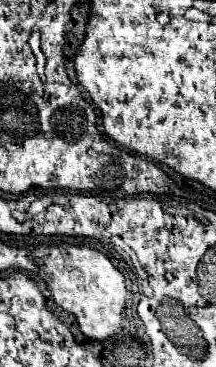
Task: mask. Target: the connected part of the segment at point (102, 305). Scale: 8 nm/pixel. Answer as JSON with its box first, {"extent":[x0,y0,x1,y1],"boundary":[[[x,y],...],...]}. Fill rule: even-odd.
{"extent":[36,245,126,341],"boundary":[[[78,245],[36,247],[36,265],[40,265],[40,278],[48,285],[54,303],[76,317],[80,331],[86,337],[102,341],[120,329],[126,301],[124,275],[104,253]]]}

